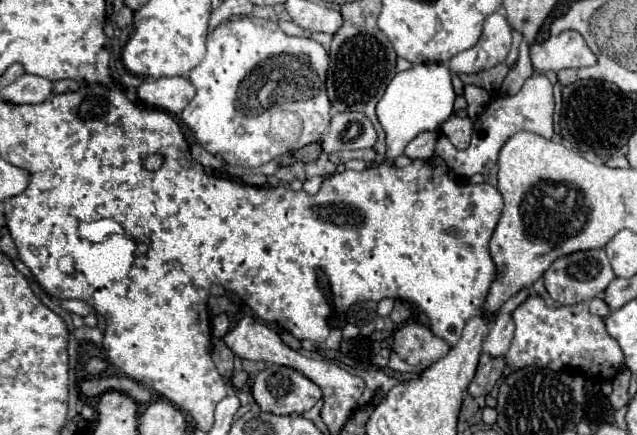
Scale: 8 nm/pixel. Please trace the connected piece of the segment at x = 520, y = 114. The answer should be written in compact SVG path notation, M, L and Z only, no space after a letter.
M534 69L533 74L526 79L526 83L516 95L504 95L486 105L482 115L474 121L474 135L468 149L460 151L444 135L440 135L434 155L440 157L448 165L448 169L452 169L456 175L469 178L476 173L488 173L488 169L497 164L500 147L518 131L530 131L540 137L558 140L564 144L561 136L556 134L553 125L555 111L553 87L556 82L556 71L542 73Z

